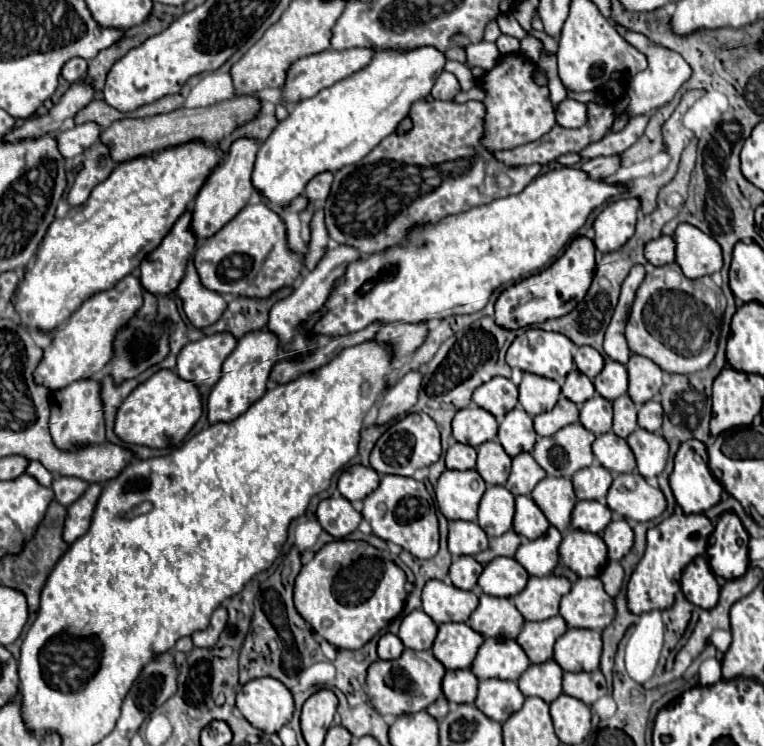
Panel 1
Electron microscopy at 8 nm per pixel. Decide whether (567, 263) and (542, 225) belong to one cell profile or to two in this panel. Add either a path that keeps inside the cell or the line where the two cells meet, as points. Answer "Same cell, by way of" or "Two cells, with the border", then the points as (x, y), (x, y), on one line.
Two cells, with the border (506, 286), (547, 268), (551, 261), (557, 259), (563, 253), (565, 247), (577, 237)

